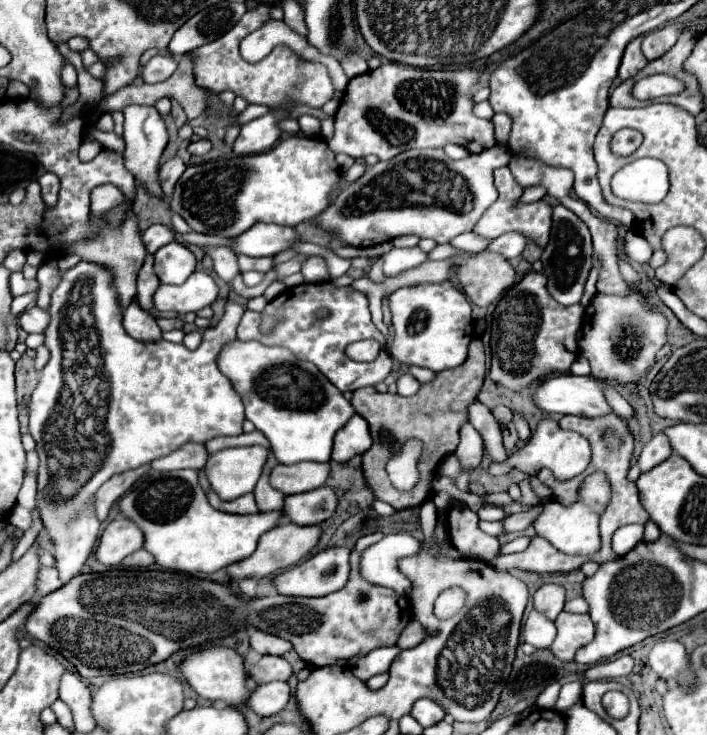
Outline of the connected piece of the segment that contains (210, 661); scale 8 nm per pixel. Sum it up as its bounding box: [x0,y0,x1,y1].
[177,646,249,704]

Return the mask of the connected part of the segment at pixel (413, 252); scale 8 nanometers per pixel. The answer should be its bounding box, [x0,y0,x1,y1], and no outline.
[371,246,427,276]

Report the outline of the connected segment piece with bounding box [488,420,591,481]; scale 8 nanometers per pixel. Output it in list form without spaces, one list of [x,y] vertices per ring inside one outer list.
[[[543,420],[539,422],[535,434],[529,438],[529,442],[521,450],[513,452],[504,462],[493,462],[488,471],[492,476],[500,476],[507,474],[514,467],[533,476],[541,468],[549,468],[556,479],[565,481],[581,474],[587,468],[589,460],[591,460],[591,448],[583,436],[577,436],[577,432],[561,430],[559,424],[553,420]]]

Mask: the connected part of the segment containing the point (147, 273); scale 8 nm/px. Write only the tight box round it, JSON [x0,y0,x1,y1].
[137,254,159,310]

